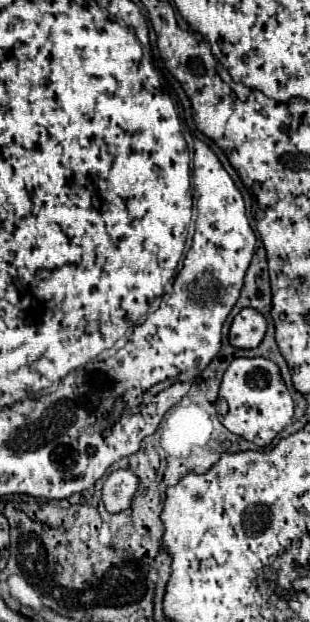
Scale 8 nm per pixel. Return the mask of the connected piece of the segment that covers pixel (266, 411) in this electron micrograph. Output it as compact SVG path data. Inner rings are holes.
M239 357L227 367L217 401L219 421L235 435L255 443L257 447L267 447L271 441L291 423L293 399L287 385L281 379L279 367L265 357Z

